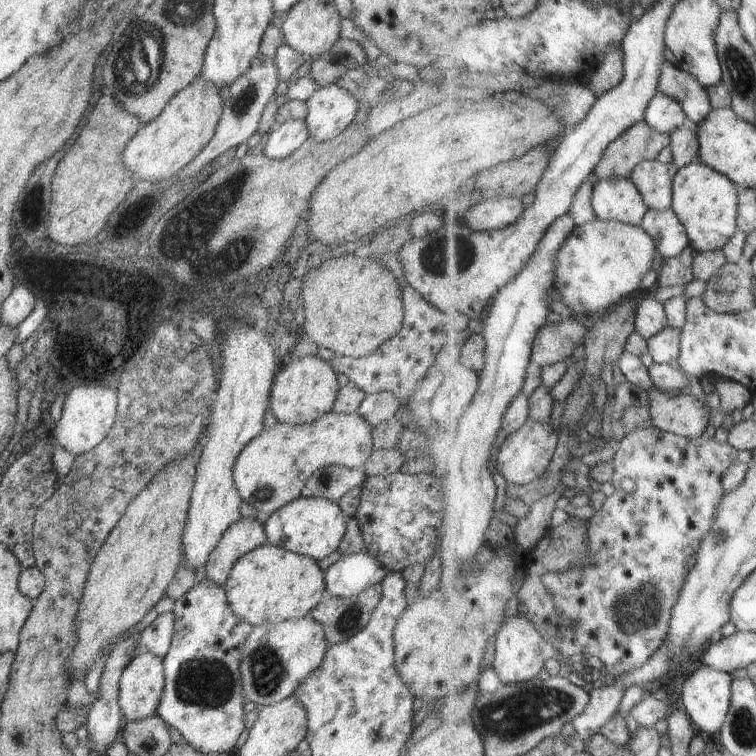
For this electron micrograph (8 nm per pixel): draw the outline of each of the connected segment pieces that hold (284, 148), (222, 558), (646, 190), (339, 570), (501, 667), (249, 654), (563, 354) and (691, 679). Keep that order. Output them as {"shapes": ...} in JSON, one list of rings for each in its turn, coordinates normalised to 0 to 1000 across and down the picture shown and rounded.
{"shapes":[[[[381,159],[376,164],[364,165],[356,175],[348,202],[354,209],[373,212],[386,206],[407,183],[403,160]]],[[[323,685],[310,690],[291,712],[271,746],[272,762],[283,772],[295,776],[304,762],[304,754],[320,735],[354,718],[348,687]]],[[[872,210],[847,214],[840,222],[837,237],[861,276],[880,279],[889,275],[893,261],[893,235],[898,225],[893,214],[881,218]]],[[[485,729],[471,733],[451,733],[452,738],[443,743],[429,758],[430,790],[463,791],[474,788],[495,772],[500,772],[516,759],[497,738],[492,738]]],[[[685,815],[685,817],[675,817],[672,828],[661,833],[651,870],[655,886],[667,906],[690,906],[710,897],[721,885],[722,873],[738,872],[738,858],[733,851],[713,839],[712,831],[701,825],[698,817]]],[[[406,815],[392,820],[369,823],[368,825],[349,824],[335,828],[333,836],[325,844],[325,852],[317,860],[316,886],[325,927],[337,929],[339,933],[351,935],[368,931],[377,923],[385,922],[390,918],[390,909],[397,902],[402,902],[426,878],[434,857],[426,825]]],[[[767,421],[746,422],[742,429],[730,426],[714,437],[708,454],[708,463],[705,464],[705,479],[714,485],[735,481],[737,479],[746,479],[751,471],[757,472],[765,455],[774,455],[775,444],[776,430],[767,426]]],[[[926,878],[922,888],[910,894],[903,909],[902,923],[913,950],[926,966],[937,970],[955,968],[967,939],[971,907],[972,899],[968,892],[946,886],[944,882],[935,880]]]]}

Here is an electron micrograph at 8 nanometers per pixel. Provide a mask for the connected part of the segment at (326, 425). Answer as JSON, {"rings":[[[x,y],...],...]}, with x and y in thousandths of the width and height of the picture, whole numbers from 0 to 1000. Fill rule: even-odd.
{"rings":[[[438,544],[410,561],[376,561],[366,558],[356,569],[347,569],[339,579],[328,585],[317,597],[308,616],[310,643],[317,659],[336,671],[351,685],[398,657],[405,636],[418,622],[427,616],[450,615],[458,619],[479,622],[483,611],[493,598],[492,566],[474,548],[447,548]]]}

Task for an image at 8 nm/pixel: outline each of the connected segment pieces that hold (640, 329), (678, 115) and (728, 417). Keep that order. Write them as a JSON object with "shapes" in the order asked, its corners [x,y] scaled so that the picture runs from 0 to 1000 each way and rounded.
{"shapes":[[[[865,394],[852,396],[843,414],[843,439],[858,452],[885,431],[880,402],[873,402]]],[[[873,120],[857,143],[856,161],[866,172],[876,173],[878,177],[890,177],[911,163],[911,155],[897,131],[888,130],[886,126]]],[[[948,500],[948,508],[944,515],[948,516],[955,528],[955,534],[950,545],[958,548],[956,566],[962,567],[966,574],[975,563],[971,558],[971,544],[981,542],[987,532],[995,530],[995,516],[991,516],[984,508],[972,505],[960,500]]]]}

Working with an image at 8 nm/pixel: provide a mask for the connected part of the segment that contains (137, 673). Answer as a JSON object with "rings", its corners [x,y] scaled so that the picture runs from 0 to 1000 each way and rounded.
{"rings":[[[192,860],[183,862],[157,899],[156,929],[164,951],[177,955],[206,946],[217,905],[214,870]]]}

